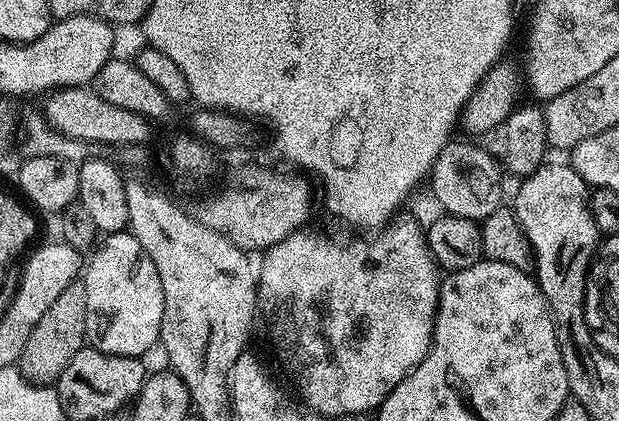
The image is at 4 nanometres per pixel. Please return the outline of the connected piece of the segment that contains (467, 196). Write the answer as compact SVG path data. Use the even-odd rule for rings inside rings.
M451 140L439 152L431 171L433 178L433 194L437 197L437 202L442 207L444 213L454 214L460 218L471 218L483 220L491 216L491 212L502 209L501 202L501 174L502 167L484 150L481 146L476 146L476 141L457 142Z

